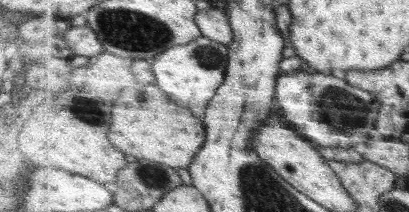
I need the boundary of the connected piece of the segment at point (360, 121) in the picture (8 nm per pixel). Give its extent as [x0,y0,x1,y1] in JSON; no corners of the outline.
[278,67,381,148]

